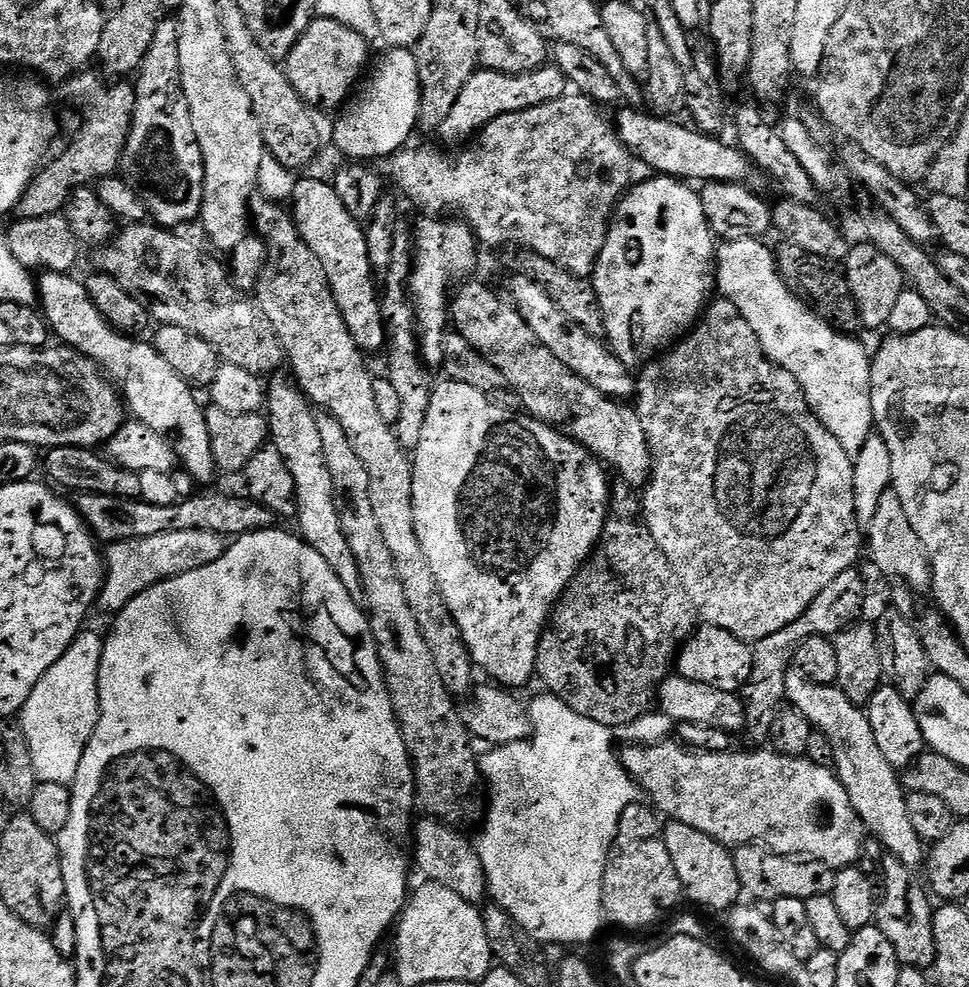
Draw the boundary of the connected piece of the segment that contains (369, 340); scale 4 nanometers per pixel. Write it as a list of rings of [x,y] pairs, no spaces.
[[[304,178],[297,179],[292,189],[290,215],[296,222],[300,237],[310,250],[314,250],[318,262],[322,262],[322,270],[326,270],[326,278],[338,302],[338,310],[342,310],[350,338],[354,338],[365,354],[376,352],[379,348],[381,351],[386,344],[384,315],[380,312],[381,293],[370,254],[366,254],[366,234],[361,221],[354,219],[350,210],[346,210],[342,198],[338,198],[335,183]]]

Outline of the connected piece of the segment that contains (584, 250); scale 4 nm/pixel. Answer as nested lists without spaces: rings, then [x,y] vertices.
[[[565,94],[554,102],[546,102],[542,106],[534,106],[530,110],[521,112],[508,112],[505,116],[494,118],[483,130],[476,133],[474,139],[457,154],[456,160],[448,152],[443,152],[440,148],[435,148],[432,144],[424,144],[421,148],[412,148],[405,146],[400,151],[395,152],[393,156],[379,161],[378,168],[389,181],[392,180],[417,204],[423,211],[429,215],[455,214],[469,224],[473,230],[482,227],[488,228],[488,232],[480,232],[478,236],[479,243],[485,249],[500,248],[503,244],[512,243],[512,246],[519,246],[521,249],[529,252],[542,254],[544,258],[550,258],[552,262],[558,262],[566,270],[570,270],[576,276],[585,278],[591,277],[593,268],[598,262],[598,254],[602,254],[602,246],[608,237],[608,225],[612,223],[612,217],[615,213],[617,204],[620,203],[625,192],[628,191],[632,180],[632,164],[634,157],[628,151],[626,145],[620,140],[620,135],[616,133],[616,125],[611,119],[603,116],[601,105],[589,98],[579,94]]]

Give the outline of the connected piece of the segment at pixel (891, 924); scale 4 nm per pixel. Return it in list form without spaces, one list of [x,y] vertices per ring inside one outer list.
[[[885,855],[883,859],[884,888],[882,884],[882,895],[876,906],[875,927],[880,928],[882,934],[886,934],[886,938],[890,938],[890,946],[894,946],[901,965],[921,970],[931,969],[936,963],[936,947],[932,929],[933,901],[925,885],[921,881],[920,885],[912,877],[915,876],[913,869],[906,867],[896,856]]]

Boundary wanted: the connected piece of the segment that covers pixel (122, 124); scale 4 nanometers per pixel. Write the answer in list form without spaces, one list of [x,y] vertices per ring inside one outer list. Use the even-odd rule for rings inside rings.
[[[92,71],[78,72],[61,83],[60,88],[66,91],[69,100],[76,107],[83,108],[82,120],[68,149],[57,160],[49,159],[30,182],[26,194],[22,194],[15,211],[21,220],[63,213],[73,192],[95,185],[107,176],[117,175],[129,140],[129,130],[132,129],[136,89],[126,80],[118,80],[108,86]]]

